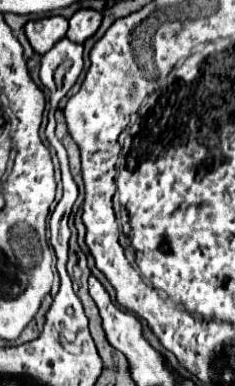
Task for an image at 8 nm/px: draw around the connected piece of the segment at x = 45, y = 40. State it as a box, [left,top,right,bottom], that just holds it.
[25,17,67,55]

